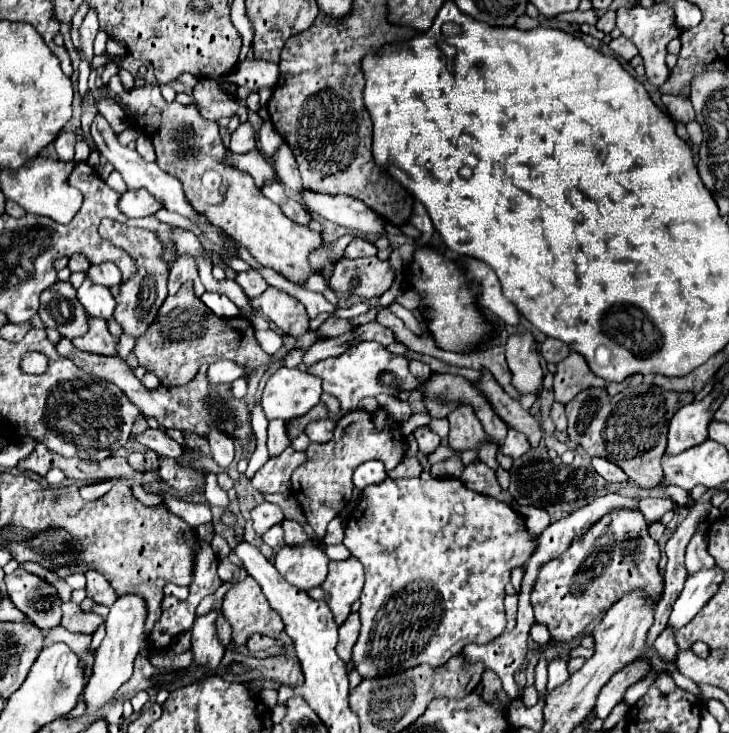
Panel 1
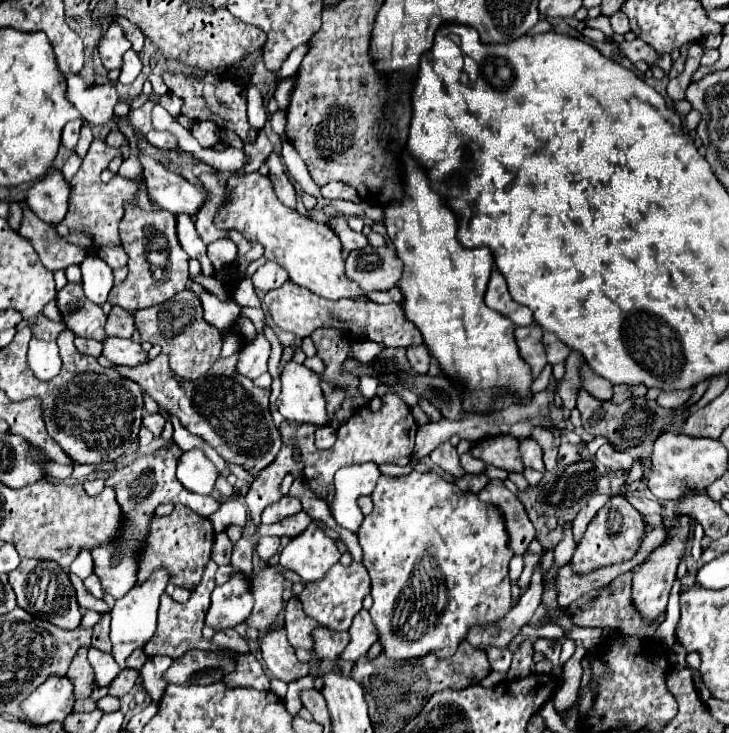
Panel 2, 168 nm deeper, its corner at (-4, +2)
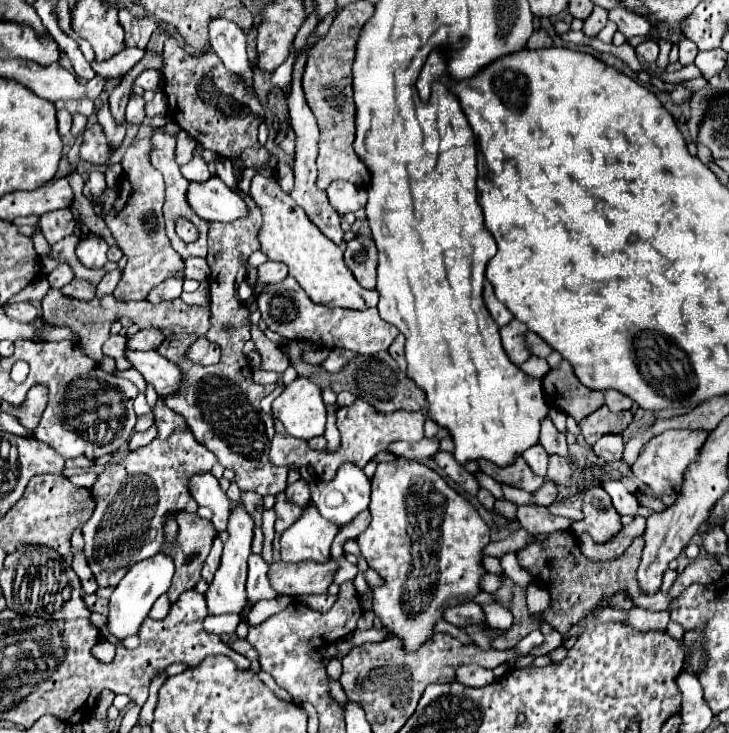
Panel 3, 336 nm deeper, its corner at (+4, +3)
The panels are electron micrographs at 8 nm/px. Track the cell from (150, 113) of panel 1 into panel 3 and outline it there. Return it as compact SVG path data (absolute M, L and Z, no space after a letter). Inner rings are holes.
M255 174L251 180L249 194L263 214L263 226L257 234L261 252L269 260L285 262L289 266L289 276L293 276L301 284L301 288L313 302L353 310L365 310L377 306L379 302L377 290L365 290L353 278L351 270L343 262L341 248L321 234L321 230L307 218L307 214L295 200L279 188L275 178L261 178L261 174Z

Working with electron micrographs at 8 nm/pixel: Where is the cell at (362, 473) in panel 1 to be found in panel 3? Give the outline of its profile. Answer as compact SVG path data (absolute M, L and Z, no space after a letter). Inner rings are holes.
M343 464L335 478L327 484L311 482L311 502L323 518L335 522L339 528L349 524L359 512L369 506L371 482L359 466Z

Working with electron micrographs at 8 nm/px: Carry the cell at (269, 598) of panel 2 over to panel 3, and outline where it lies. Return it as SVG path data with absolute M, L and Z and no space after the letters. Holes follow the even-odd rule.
M271 562L267 578L279 594L325 594L335 568L335 562L327 566L315 566L315 562Z

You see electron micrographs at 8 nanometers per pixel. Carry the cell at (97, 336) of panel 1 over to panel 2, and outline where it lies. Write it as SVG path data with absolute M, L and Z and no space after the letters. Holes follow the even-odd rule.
M109 337L103 343L103 355L109 361L115 361L119 365L141 365L147 363L147 351L143 351L141 343L135 343L133 339L119 339L119 337Z

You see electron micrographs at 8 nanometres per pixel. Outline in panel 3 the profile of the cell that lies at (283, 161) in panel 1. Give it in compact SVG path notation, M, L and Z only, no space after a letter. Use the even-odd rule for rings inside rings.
M345 180L331 182L325 192L327 192L331 206L341 216L347 212L357 212L359 208L365 208L365 202L367 202L367 190L353 186L351 182L345 182Z

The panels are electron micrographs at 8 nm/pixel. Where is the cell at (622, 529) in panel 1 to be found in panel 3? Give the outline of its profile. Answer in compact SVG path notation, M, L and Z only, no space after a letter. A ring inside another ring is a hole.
M595 488L593 494L585 496L581 512L583 518L571 524L571 532L575 536L589 534L597 544L607 544L623 528L621 516L603 488Z

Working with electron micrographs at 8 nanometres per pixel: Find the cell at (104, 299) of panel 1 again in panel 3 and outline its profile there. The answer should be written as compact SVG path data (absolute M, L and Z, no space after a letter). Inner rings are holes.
M85 236L79 244L77 244L77 258L85 268L93 268L93 270L103 270L105 262L107 262L107 242L103 238L95 238L95 236Z

